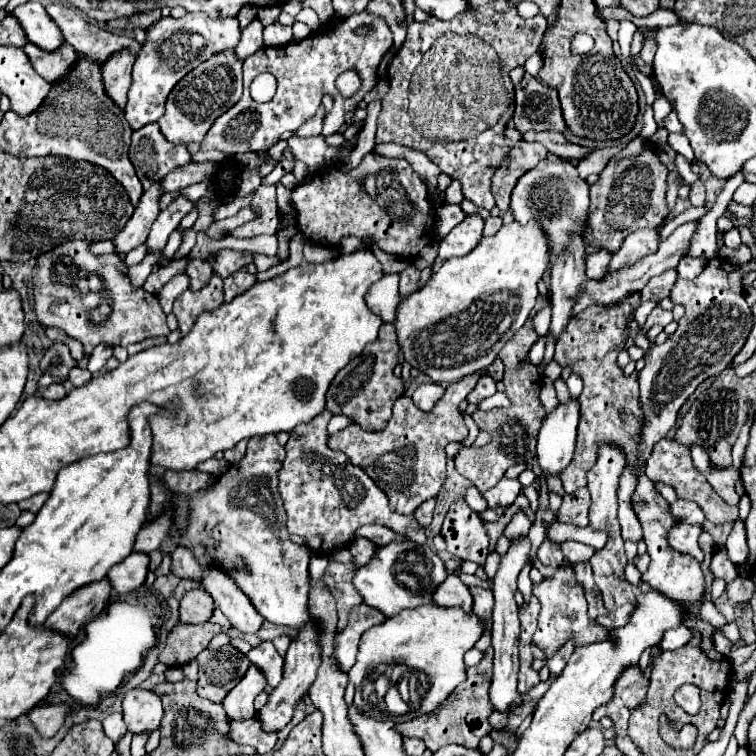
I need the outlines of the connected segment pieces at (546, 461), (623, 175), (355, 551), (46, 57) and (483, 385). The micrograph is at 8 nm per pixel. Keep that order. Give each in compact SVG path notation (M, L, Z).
M572 400L568 406L560 404L552 414L546 416L536 446L536 458L542 476L560 476L574 454L578 430L578 402Z
M654 146L644 148L638 156L634 158L620 158L620 160L610 160L606 164L606 168L602 170L602 178L590 186L590 228L586 228L586 236L592 236L590 244L594 242L594 250L590 248L588 254L598 252L598 250L608 250L608 252L616 252L624 238L630 236L632 232L640 230L640 228L656 228L668 214L666 210L666 188L668 188L668 168L666 164L662 164L658 150Z
M356 538L354 544L350 544L350 552L354 556L356 566L368 564L376 556L376 550L378 550L378 546L368 538Z
M28 42L22 50L28 54L34 70L42 74L48 82L60 80L62 72L66 72L66 68L70 68L70 64L74 64L74 58L76 58L76 50L66 42L52 52L46 52L32 42Z
M482 374L480 380L476 382L474 390L468 394L466 400L472 402L472 404L478 404L478 402L482 402L484 398L492 396L494 392L496 392L496 380L494 380L490 374Z

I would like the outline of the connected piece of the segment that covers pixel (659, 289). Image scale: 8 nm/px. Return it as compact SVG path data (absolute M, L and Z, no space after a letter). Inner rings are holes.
M672 268L672 270L666 270L662 272L660 276L654 276L654 280L650 280L646 284L646 288L642 288L642 300L662 300L666 296L670 296L670 290L674 288L678 280L678 272Z

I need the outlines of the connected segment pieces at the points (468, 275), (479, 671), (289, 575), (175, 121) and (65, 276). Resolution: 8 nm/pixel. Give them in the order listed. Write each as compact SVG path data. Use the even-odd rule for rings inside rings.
M518 222L502 226L498 234L490 238L482 238L478 246L464 258L446 260L420 290L400 298L394 326L404 360L410 362L416 370L428 374L438 384L458 382L470 374L486 370L496 360L506 340L510 340L510 336L530 316L530 310L534 308L538 298L536 284L546 272L546 268L546 236L542 236L538 224L520 226Z
M492 648L484 652L484 658L478 666L468 668L466 680L430 714L422 714L420 718L414 718L410 722L404 722L398 728L400 734L406 736L418 736L426 742L426 748L436 752L438 748L446 744L462 744L468 748L476 748L480 738L492 732L492 726L488 724L488 714L492 712L490 708L490 698L488 698L488 688L490 688L490 668L492 668Z
M276 434L252 436L248 442L246 456L240 462L232 464L226 470L226 474L218 478L216 486L210 492L202 496L198 496L196 492L194 496L190 496L190 528L186 530L186 534L180 538L174 526L170 536L166 538L166 544L162 544L160 548L164 550L164 554L172 554L178 544L190 544L200 564L206 564L204 554L218 558L226 570L232 570L236 584L248 594L248 598L254 602L254 608L268 622L300 628L308 620L306 602L310 592L310 578L308 578L310 552L306 546L292 544L286 532L286 512L282 506L282 498L278 494L278 470L282 462L284 462L284 448L276 442Z
M224 50L214 54L210 60L202 62L194 70L190 70L170 92L166 102L166 112L158 120L162 134L172 144L202 144L208 128L214 124L218 116L228 110L242 98L242 60L234 50Z
M72 240L72 242L66 242L42 256L38 256L36 260L36 276L34 276L34 300L36 300L36 306L34 306L34 312L36 312L36 318L40 324L44 326L56 326L56 328L62 328L68 336L80 340L84 344L84 350L86 354L90 354L98 344L110 344L110 346L128 346L128 344L136 344L136 342L142 342L146 338L154 338L154 336L168 336L170 334L170 328L166 324L166 314L158 302L158 298L150 292L146 292L144 288L136 288L132 286L130 278L126 274L122 274L116 266L106 266L100 262L100 256L92 254L92 242L88 240ZM92 274L98 274L102 276L104 284L102 284L102 290L106 292L104 296L100 292L92 292L88 288L88 278ZM100 304L108 304L110 306L110 312L108 316L102 320L102 322L94 322L92 320L92 312L100 306Z

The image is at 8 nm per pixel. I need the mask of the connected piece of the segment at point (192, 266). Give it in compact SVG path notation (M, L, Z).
M192 259L188 263L185 272L190 278L190 290L194 290L194 292L196 292L196 290L200 290L209 282L213 275L213 270L210 271L207 264L210 265L208 260L202 259Z

